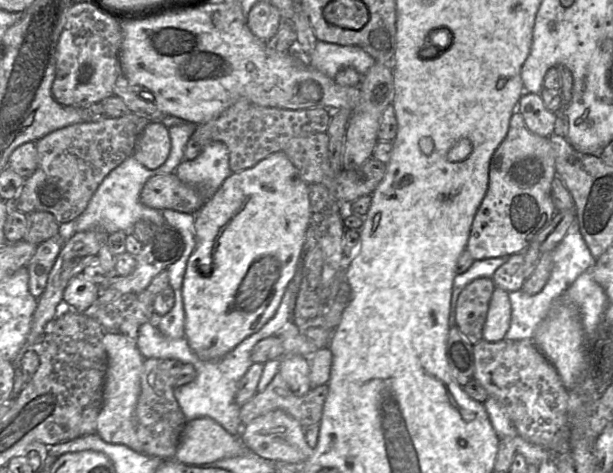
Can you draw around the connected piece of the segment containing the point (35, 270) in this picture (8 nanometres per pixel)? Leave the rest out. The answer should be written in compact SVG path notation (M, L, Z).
M58 234L37 246L35 255L27 265L28 288L34 298L38 299L43 293L49 272L65 242Z

